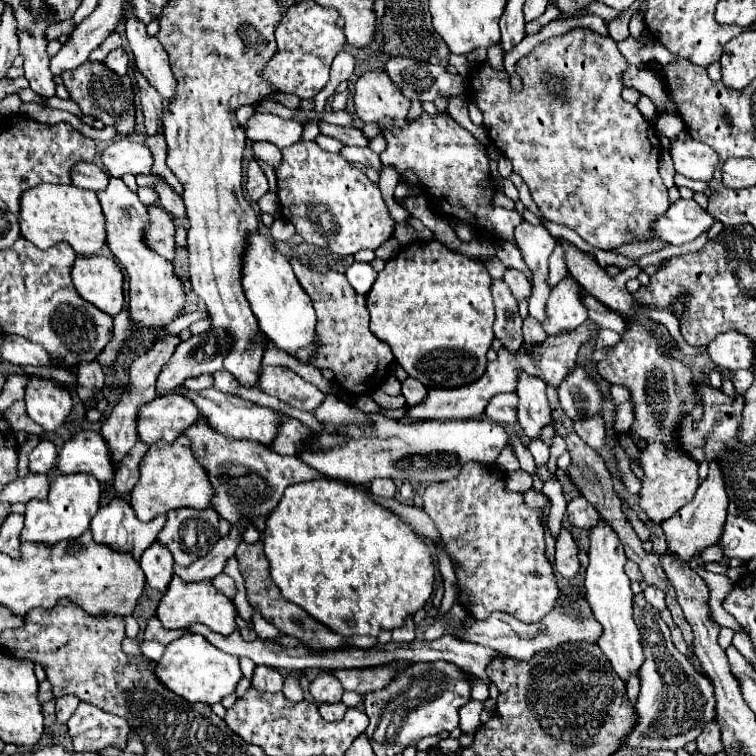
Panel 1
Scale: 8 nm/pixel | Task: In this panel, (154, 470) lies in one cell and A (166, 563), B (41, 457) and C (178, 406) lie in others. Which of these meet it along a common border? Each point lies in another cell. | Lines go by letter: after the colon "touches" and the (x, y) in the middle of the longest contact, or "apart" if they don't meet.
A: apart
B: apart
C: touches (167, 442)

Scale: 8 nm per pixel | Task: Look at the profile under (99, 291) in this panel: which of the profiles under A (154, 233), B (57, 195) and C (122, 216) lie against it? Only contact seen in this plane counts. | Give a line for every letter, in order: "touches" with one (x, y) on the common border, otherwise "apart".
A: apart
B: touches (87, 255)
C: touches (116, 260)

